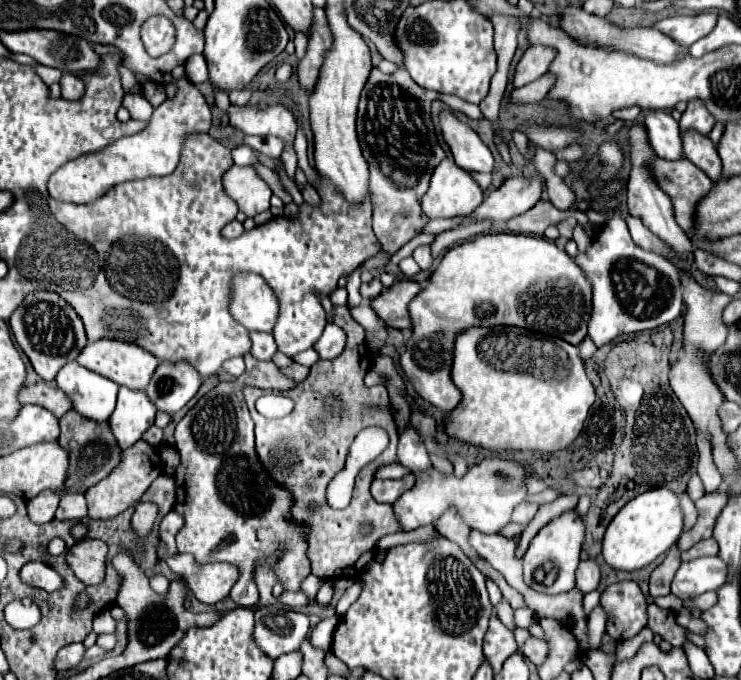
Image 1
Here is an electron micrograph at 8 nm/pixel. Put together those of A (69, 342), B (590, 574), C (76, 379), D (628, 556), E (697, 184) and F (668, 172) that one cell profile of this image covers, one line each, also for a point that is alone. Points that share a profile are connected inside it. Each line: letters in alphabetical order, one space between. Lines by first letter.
A
B
C
D
E F

